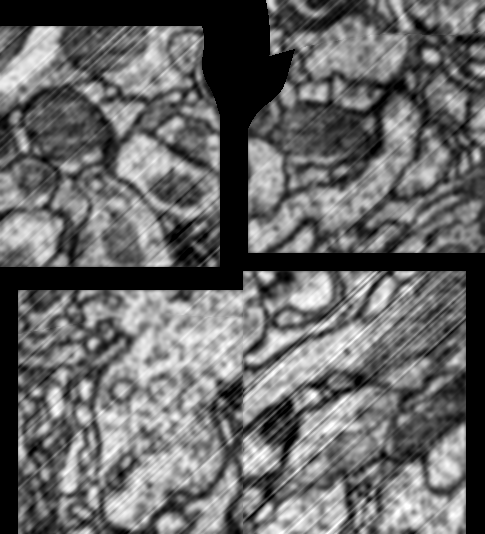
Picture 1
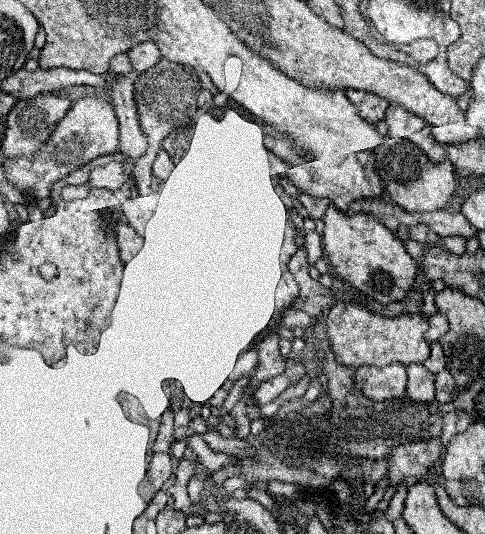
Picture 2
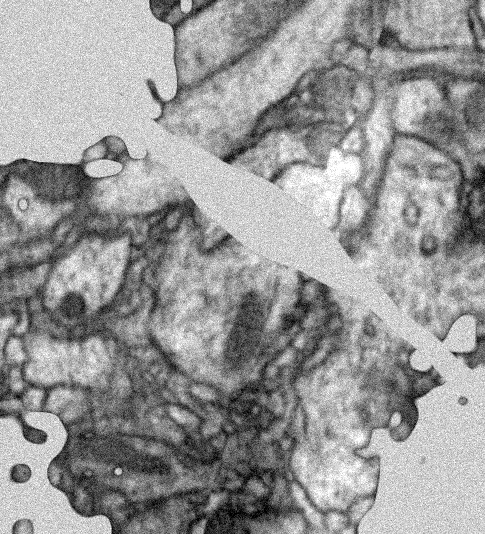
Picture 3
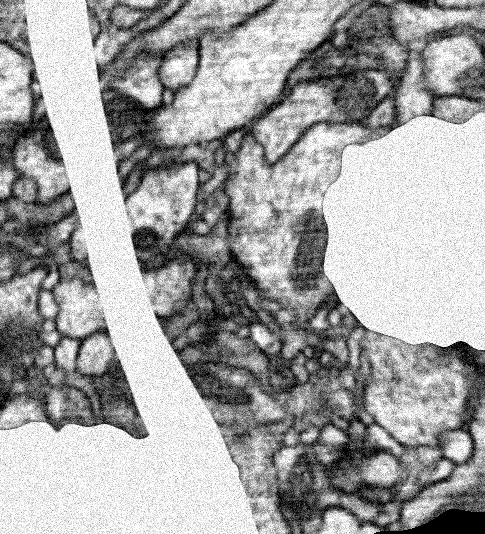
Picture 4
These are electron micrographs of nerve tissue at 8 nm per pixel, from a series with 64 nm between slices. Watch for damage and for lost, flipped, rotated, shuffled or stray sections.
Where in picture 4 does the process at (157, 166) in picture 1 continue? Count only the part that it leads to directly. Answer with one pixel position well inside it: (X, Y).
(454, 65)

